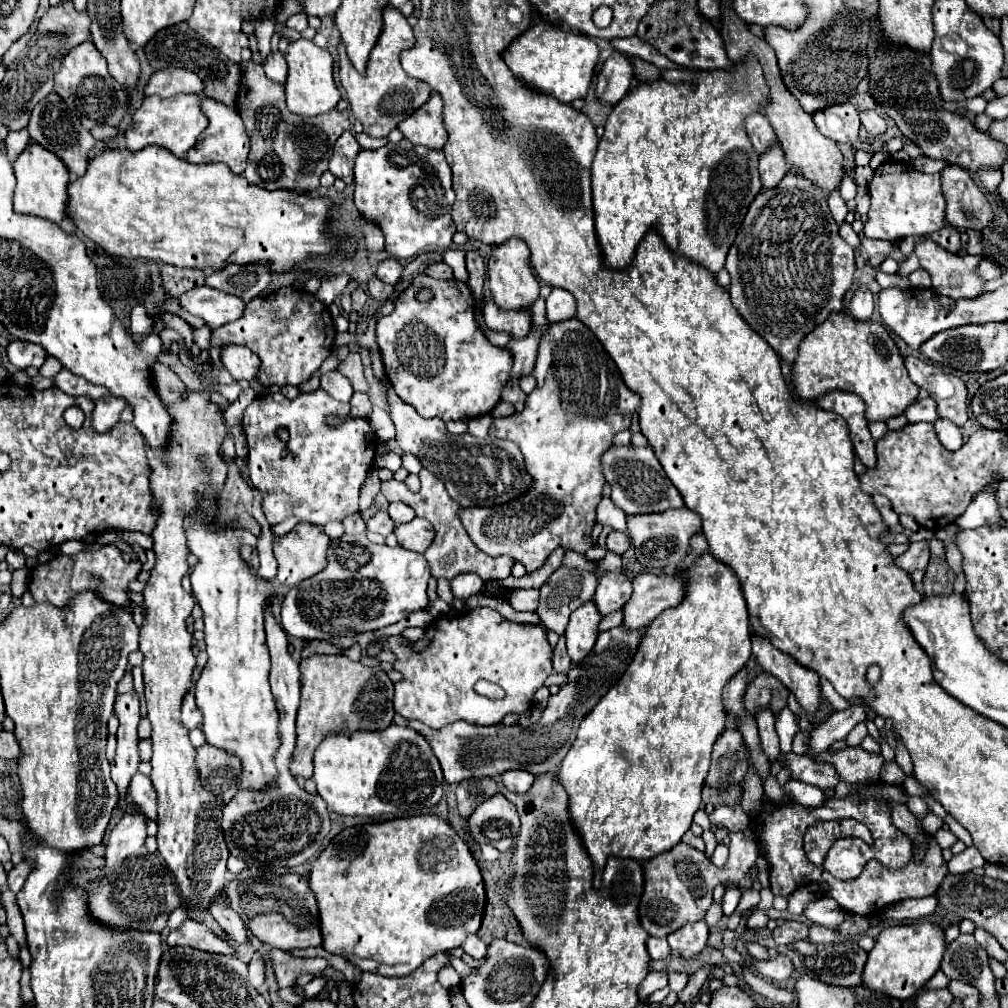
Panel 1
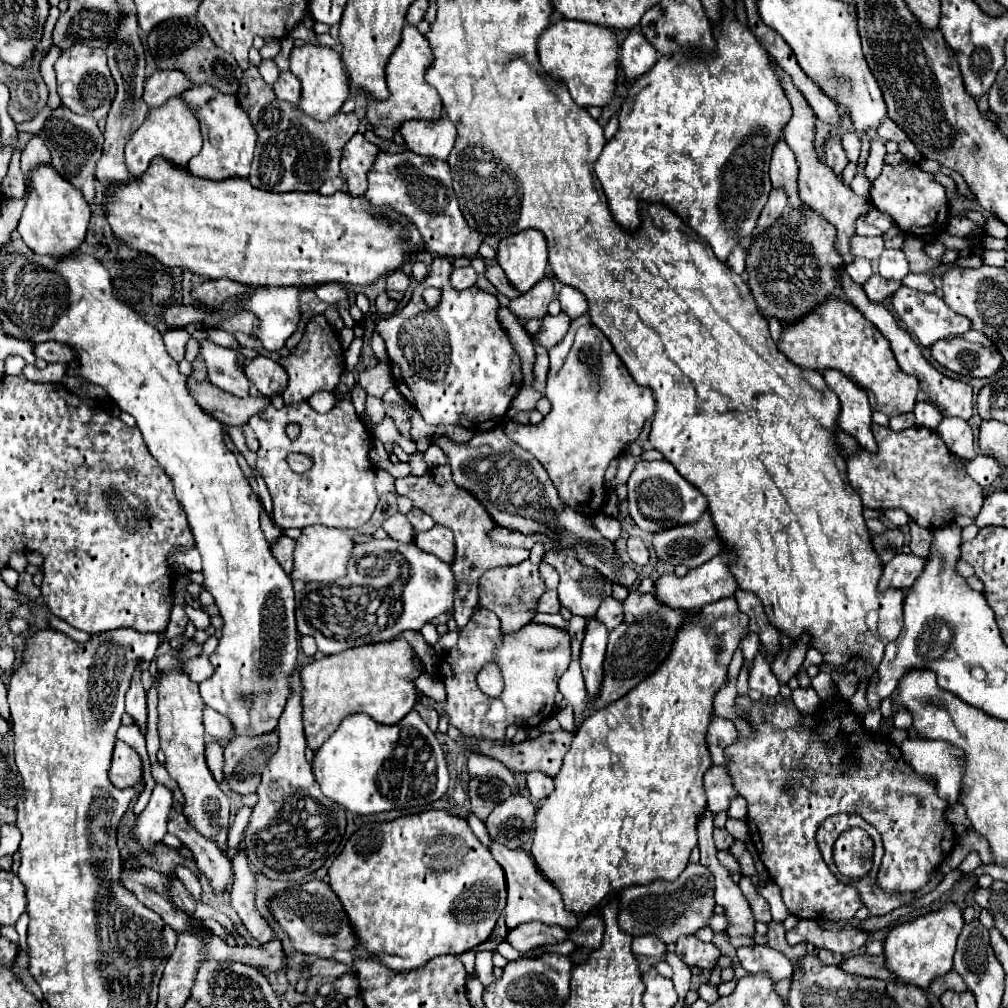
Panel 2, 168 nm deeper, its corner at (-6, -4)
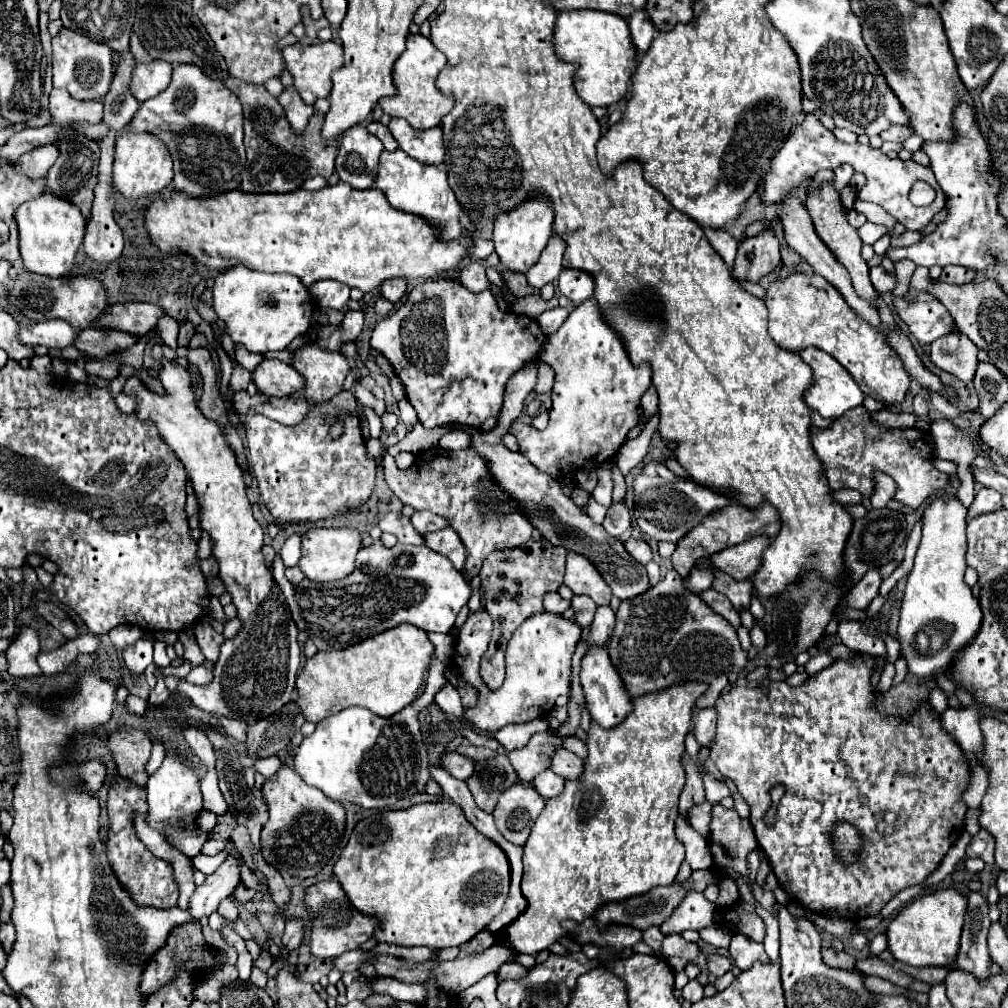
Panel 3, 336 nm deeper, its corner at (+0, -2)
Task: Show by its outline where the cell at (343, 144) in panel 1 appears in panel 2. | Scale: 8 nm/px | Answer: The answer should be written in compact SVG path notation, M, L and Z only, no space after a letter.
M356 133L346 143L346 147L342 151L340 169L342 169L342 177L348 181L348 191L352 195L364 195L364 191L368 187L366 175L378 153L380 153L380 147L366 141L366 137L362 133Z

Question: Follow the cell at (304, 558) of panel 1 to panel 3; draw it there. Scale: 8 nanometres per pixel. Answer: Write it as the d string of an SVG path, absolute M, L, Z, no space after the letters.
M312 527L302 535L302 557L298 567L308 579L338 581L354 569L354 557L360 549L360 533L352 527Z

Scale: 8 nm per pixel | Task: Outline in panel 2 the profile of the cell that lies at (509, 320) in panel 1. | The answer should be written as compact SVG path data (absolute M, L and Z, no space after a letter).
M548 271L532 291L526 291L524 295L516 297L510 301L510 311L516 317L524 317L526 321L530 319L542 319L548 313L548 303L554 299L554 275Z

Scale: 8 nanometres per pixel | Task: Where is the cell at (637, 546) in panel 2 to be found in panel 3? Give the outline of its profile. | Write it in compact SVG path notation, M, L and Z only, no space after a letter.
M628 539L626 543L624 543L624 547L626 547L626 551L638 561L638 563L642 563L642 565L646 565L650 559L652 559L652 549L650 549L650 545L648 543L644 543L644 541L638 541L638 539Z

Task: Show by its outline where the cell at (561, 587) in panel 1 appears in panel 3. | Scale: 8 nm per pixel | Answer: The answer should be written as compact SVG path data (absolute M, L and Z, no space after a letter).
M568 553L566 555L566 575L564 575L564 585L572 589L574 595L586 595L590 597L596 605L608 605L612 591L602 579L602 575L594 569L586 557L578 553Z

